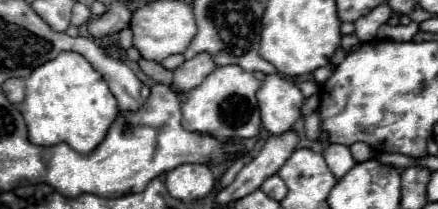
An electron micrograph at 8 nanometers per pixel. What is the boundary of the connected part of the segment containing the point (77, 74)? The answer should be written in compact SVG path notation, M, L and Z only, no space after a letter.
M63 51L55 59L39 65L27 77L27 97L21 113L27 123L31 143L67 143L79 153L91 153L103 141L103 135L107 135L119 107L105 79L89 65L89 61L75 51Z

